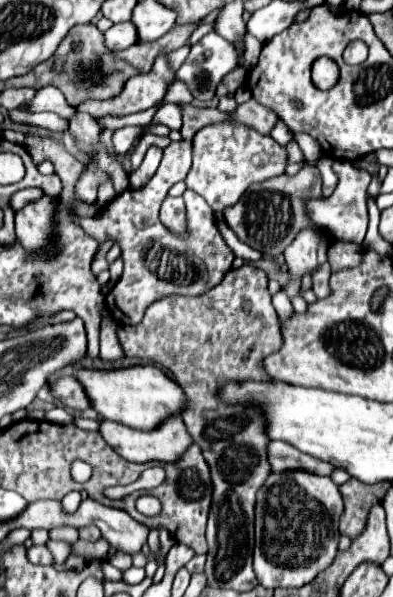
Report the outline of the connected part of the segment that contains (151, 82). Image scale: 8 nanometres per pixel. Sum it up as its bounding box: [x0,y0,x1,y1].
[78,53,176,119]

